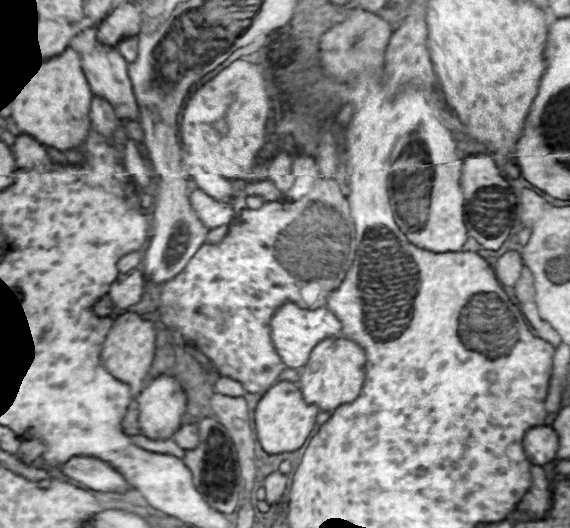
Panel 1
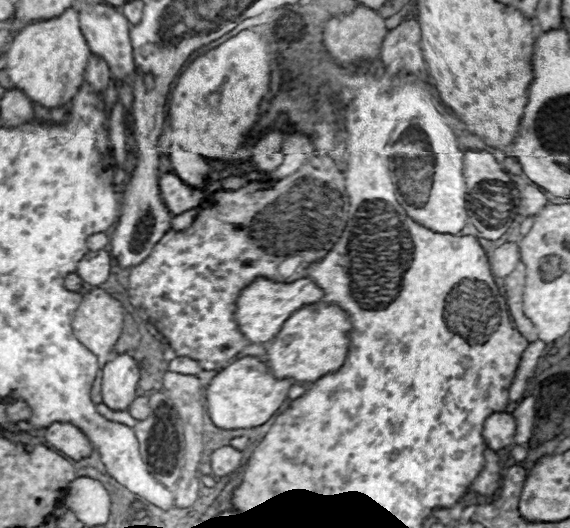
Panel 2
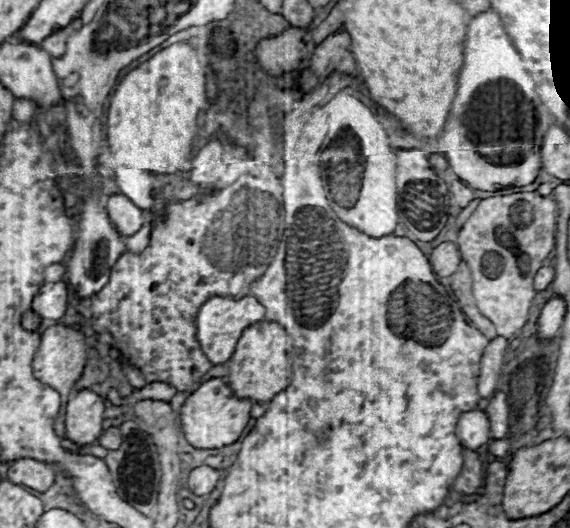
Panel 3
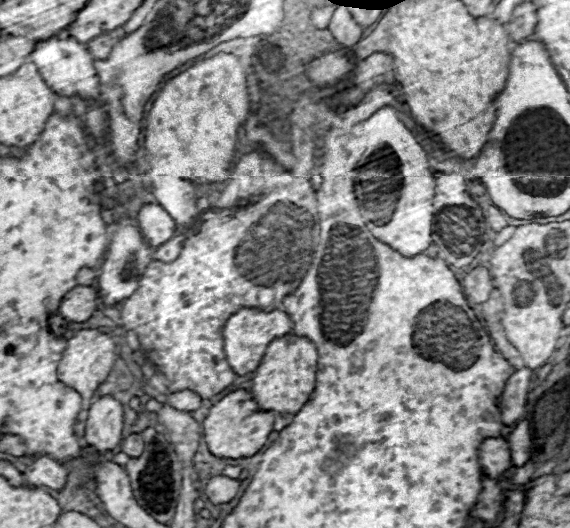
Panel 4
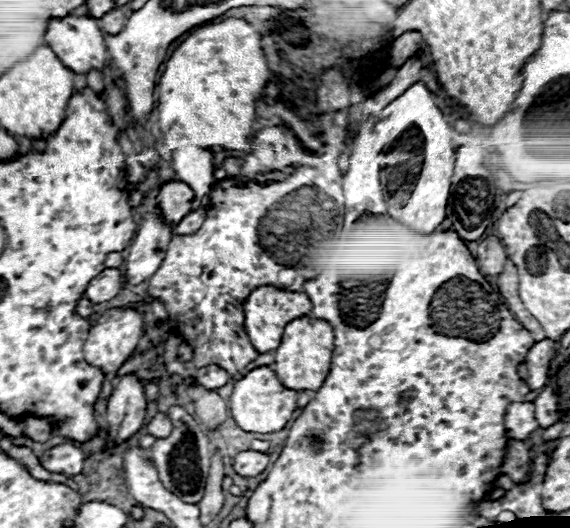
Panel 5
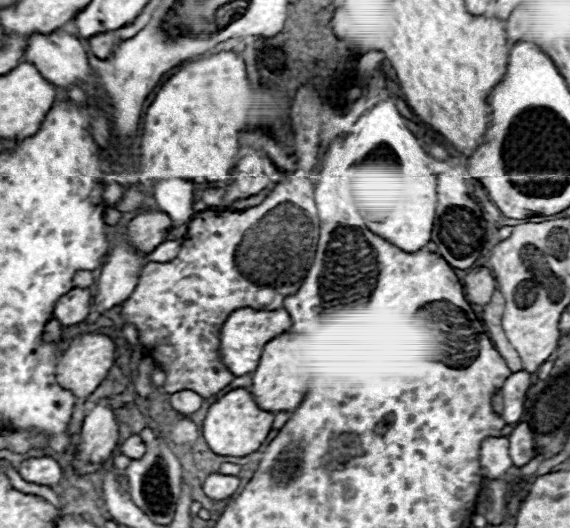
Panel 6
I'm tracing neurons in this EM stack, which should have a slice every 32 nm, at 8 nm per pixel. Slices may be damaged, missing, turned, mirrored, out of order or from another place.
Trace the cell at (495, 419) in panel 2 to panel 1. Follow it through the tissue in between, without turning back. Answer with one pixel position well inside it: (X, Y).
(542, 445)

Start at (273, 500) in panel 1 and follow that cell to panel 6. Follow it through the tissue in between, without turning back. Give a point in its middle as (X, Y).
(217, 486)

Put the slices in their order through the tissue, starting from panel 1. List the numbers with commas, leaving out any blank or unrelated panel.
1, 2, 3, 4, 5, 6

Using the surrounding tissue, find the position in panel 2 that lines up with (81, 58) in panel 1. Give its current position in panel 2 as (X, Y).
(81, 19)

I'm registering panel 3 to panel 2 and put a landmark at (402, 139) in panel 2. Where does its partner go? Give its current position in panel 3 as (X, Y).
(334, 145)

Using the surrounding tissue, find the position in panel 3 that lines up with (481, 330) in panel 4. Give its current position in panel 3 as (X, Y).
(452, 304)

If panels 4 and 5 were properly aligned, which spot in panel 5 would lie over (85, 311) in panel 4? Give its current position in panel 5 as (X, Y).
(114, 290)

